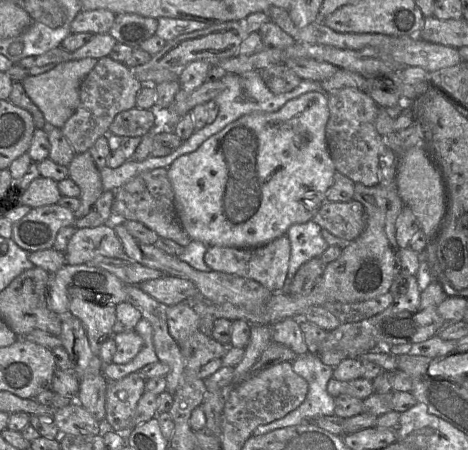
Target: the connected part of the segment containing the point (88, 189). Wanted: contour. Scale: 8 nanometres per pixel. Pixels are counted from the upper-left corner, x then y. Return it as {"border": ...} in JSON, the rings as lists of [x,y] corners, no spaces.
{"border":[[[88,151],[75,154],[68,165],[68,170],[68,177],[80,188],[80,206],[74,215],[81,218],[89,213],[92,205],[104,191],[100,171]]]}

